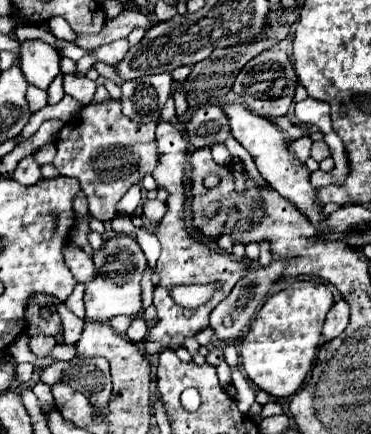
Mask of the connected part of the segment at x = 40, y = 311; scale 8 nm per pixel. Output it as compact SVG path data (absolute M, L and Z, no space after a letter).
M35 294L25 310L29 336L57 336L61 332L61 320L47 294Z

